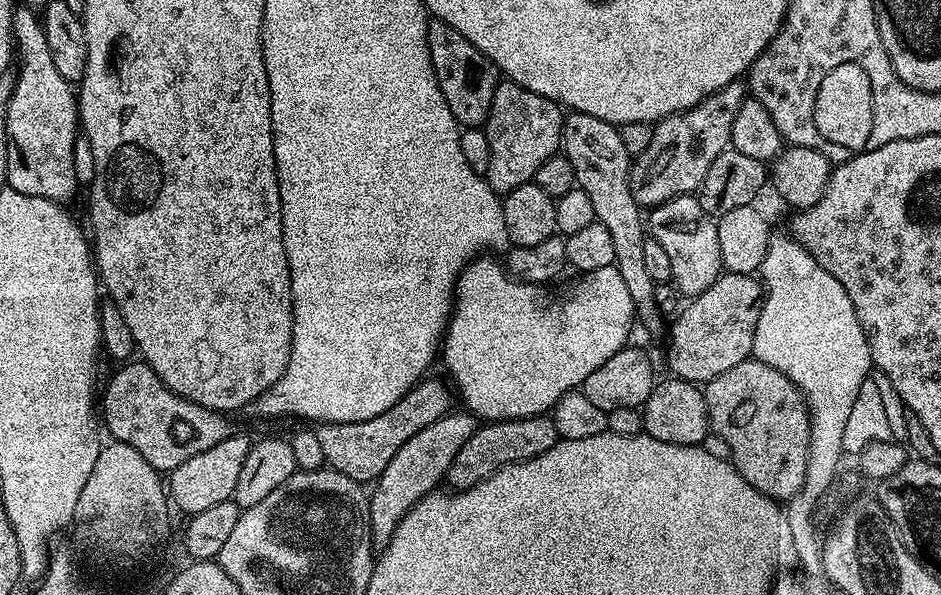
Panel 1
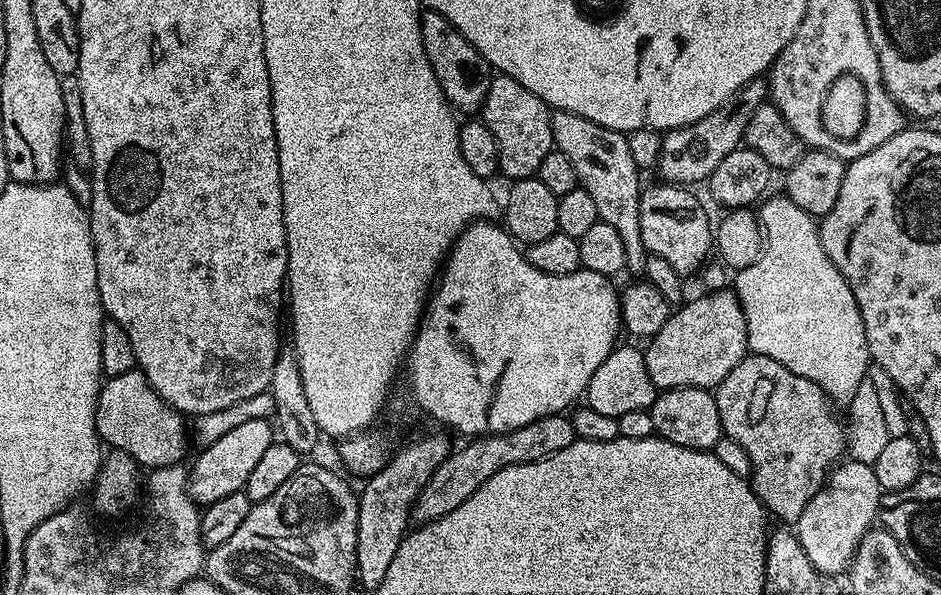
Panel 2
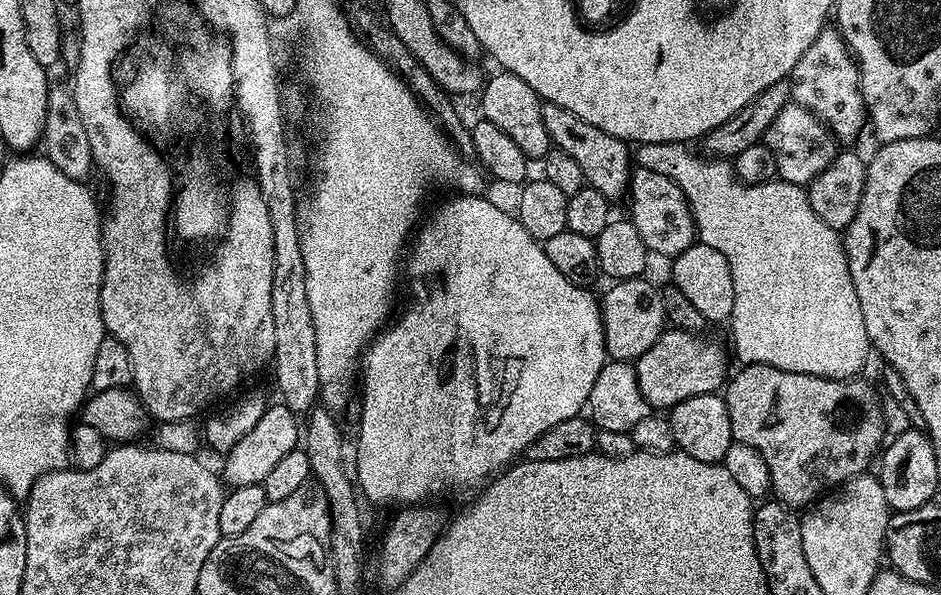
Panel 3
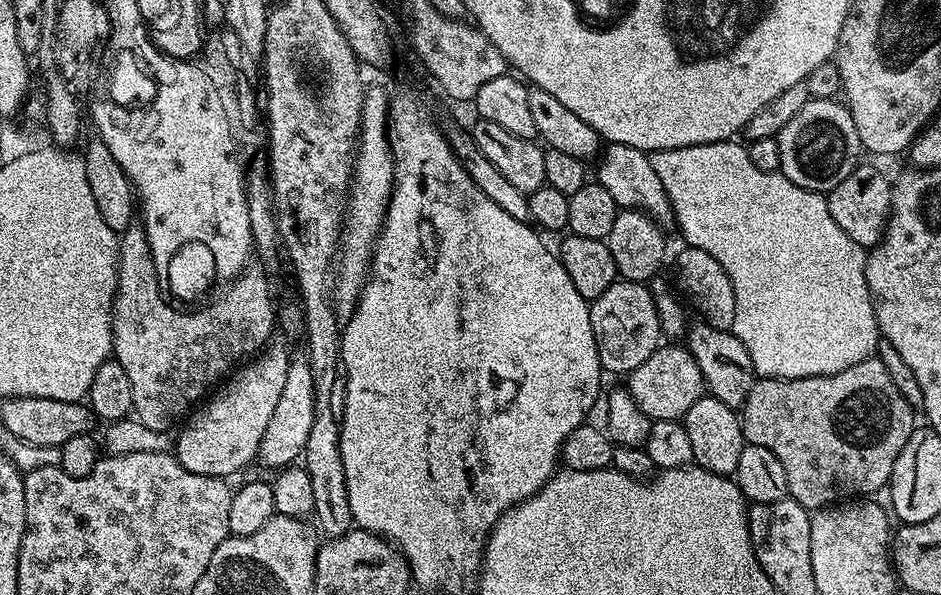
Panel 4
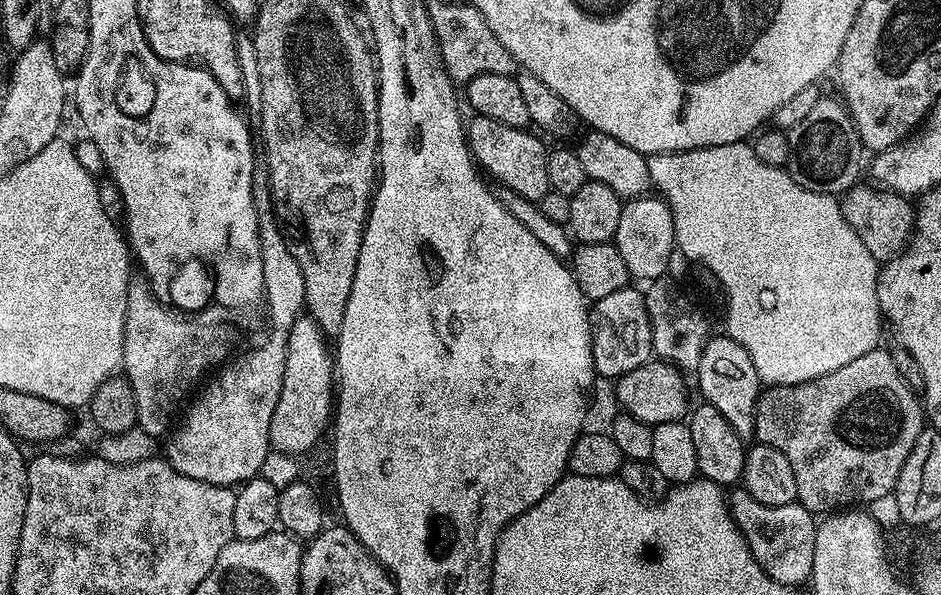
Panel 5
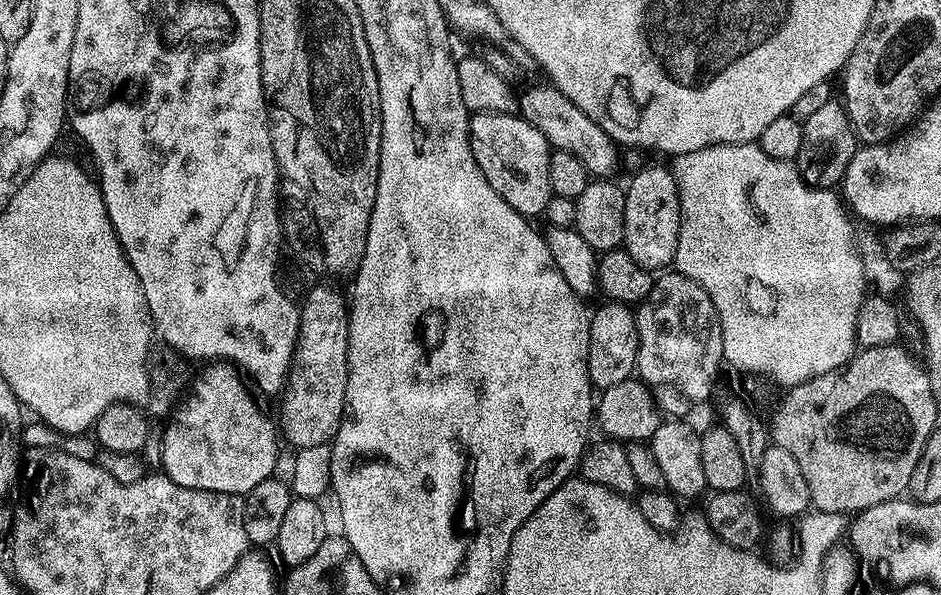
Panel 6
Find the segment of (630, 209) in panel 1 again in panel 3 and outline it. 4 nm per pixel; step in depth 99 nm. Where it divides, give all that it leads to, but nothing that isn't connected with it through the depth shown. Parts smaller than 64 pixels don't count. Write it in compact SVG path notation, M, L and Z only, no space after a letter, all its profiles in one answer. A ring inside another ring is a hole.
M544 104L542 110L542 122L546 126L552 143L561 148L578 166L582 166L582 174L587 187L598 190L609 202L616 202L616 199L623 197L628 190L630 179L630 148L625 141L614 138L614 134L606 134L606 130L598 130L598 126L590 126L590 122L582 122L578 114L570 114L563 106Z

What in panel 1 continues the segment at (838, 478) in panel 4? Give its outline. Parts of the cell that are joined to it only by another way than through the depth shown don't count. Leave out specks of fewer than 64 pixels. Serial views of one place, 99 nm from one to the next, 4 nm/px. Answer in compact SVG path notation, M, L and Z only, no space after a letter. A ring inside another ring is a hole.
M749 358L738 362L738 366L726 370L726 374L718 374L718 378L703 385L704 401L708 411L708 422L711 431L718 435L730 446L730 461L733 468L754 490L777 502L787 502L802 490L806 478L806 462L808 461L808 447L812 433L812 421L808 418L808 402L800 392L774 366L766 366L766 362Z

